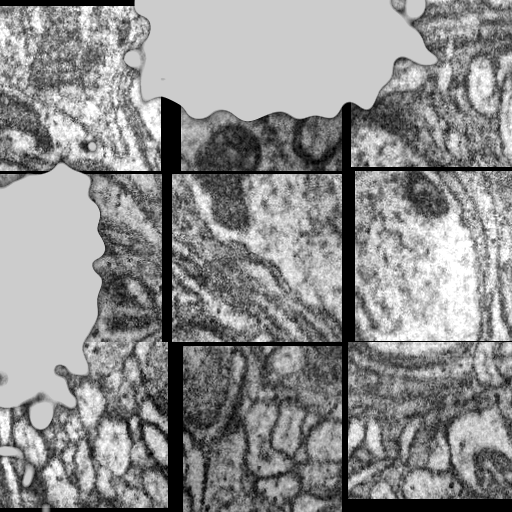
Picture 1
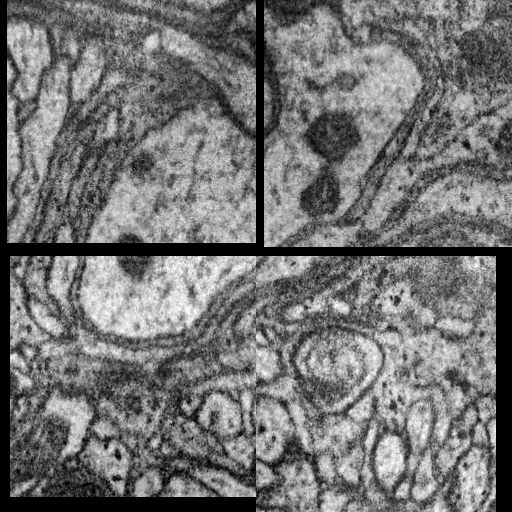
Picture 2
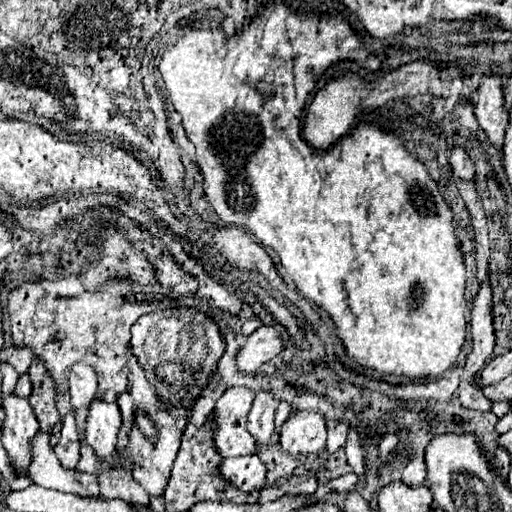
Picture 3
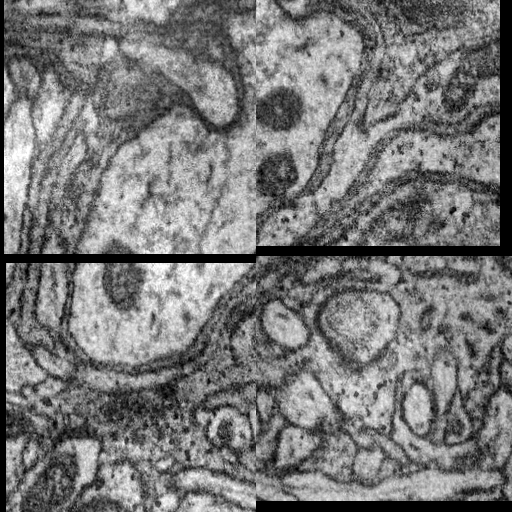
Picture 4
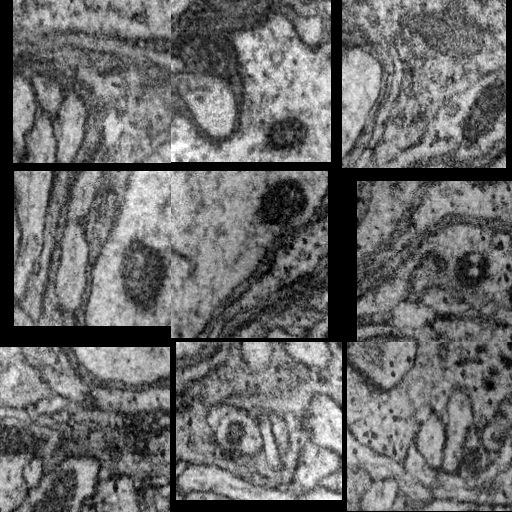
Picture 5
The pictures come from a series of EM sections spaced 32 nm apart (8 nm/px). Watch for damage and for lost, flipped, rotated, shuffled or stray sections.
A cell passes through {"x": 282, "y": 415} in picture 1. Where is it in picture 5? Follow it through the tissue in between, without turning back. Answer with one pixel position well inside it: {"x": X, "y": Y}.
{"x": 279, "y": 432}

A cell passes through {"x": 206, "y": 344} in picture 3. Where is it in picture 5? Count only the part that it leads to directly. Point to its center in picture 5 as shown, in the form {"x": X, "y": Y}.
{"x": 384, "y": 356}

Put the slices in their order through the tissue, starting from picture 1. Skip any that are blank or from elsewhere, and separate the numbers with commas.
1, 3, 2, 4, 5

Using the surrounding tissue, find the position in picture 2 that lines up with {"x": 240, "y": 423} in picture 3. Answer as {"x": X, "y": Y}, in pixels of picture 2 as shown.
{"x": 259, "y": 427}

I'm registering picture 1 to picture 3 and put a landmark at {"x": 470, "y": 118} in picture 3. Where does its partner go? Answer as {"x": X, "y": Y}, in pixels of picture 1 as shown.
{"x": 464, "y": 107}

